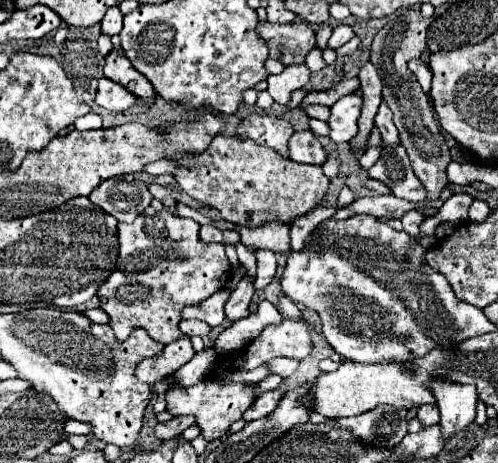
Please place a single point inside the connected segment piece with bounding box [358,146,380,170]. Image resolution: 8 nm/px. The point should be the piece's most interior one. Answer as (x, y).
(371, 155)

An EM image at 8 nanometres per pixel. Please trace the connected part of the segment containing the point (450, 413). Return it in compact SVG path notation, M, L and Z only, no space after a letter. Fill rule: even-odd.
M430 382L430 390L438 398L440 428L444 444L448 444L456 434L466 432L476 418L476 390L474 386L458 386L452 382Z

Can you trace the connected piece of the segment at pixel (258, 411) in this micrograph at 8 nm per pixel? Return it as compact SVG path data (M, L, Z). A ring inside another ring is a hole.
M270 390L270 392L264 392L264 394L260 394L254 402L252 402L252 406L244 412L244 420L246 422L250 422L250 420L258 420L258 418L264 418L266 414L270 414L274 408L276 408L276 404L278 404L278 400L282 398L282 392L278 392L278 390Z

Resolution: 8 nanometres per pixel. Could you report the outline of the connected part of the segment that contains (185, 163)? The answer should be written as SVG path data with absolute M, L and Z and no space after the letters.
M214 136L202 154L180 154L172 162L176 164L174 178L186 194L204 206L220 210L226 222L250 228L266 222L292 224L322 202L330 184L320 166L302 166L270 148L234 136Z

